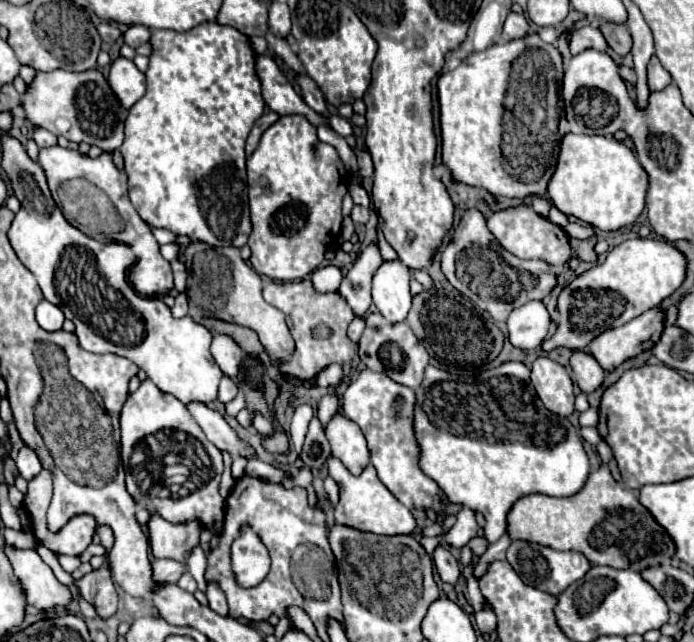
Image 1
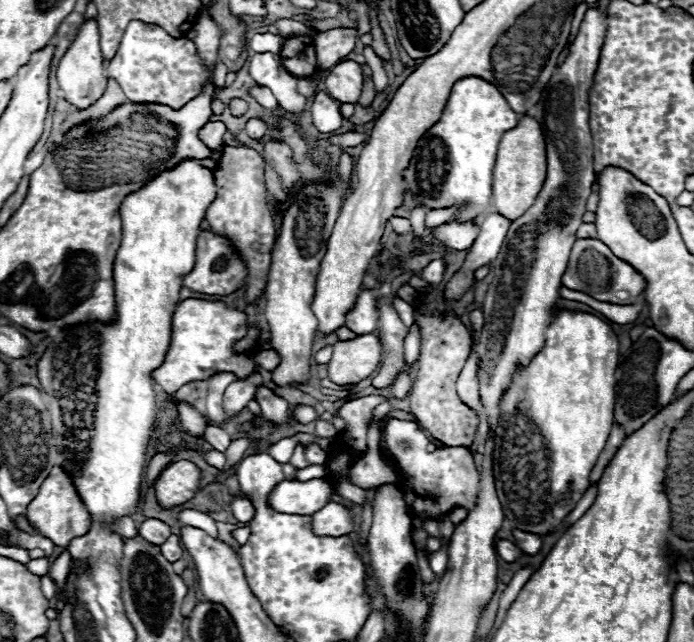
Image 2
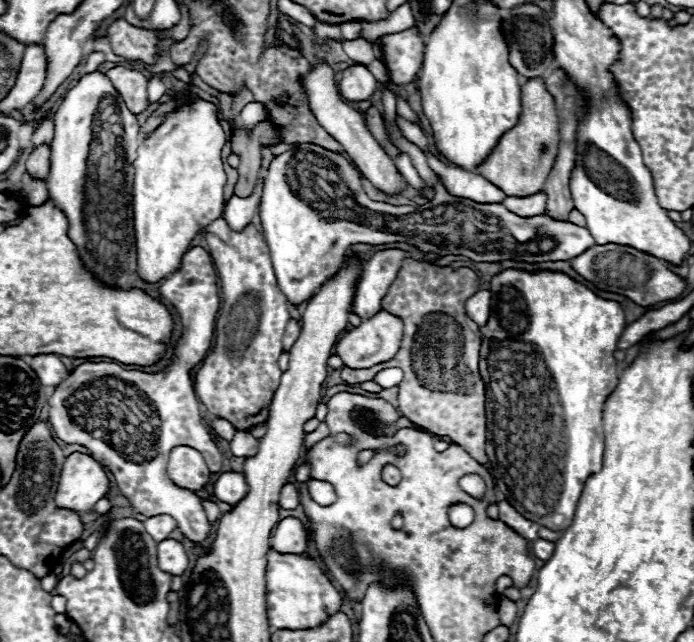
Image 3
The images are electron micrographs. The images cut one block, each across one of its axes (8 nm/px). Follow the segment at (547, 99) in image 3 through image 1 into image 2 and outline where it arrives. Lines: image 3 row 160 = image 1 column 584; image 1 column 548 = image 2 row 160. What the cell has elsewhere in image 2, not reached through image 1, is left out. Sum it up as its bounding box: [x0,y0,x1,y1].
[492,116,546,220]

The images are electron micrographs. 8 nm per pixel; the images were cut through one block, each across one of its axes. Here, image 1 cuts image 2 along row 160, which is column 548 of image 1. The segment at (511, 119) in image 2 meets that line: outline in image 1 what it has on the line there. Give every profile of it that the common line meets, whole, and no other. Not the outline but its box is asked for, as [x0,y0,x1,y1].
[414,362,590,544]

